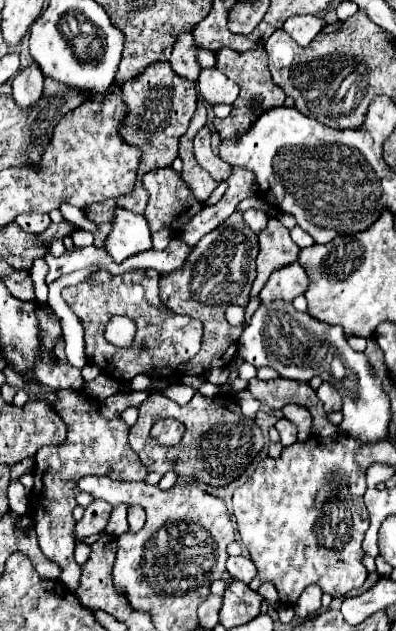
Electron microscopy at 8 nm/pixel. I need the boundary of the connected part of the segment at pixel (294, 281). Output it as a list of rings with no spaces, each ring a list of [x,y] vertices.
[[[299,262],[285,264],[285,268],[275,270],[265,288],[261,290],[261,302],[269,304],[269,300],[295,300],[299,294],[305,294],[309,286],[307,272]]]

